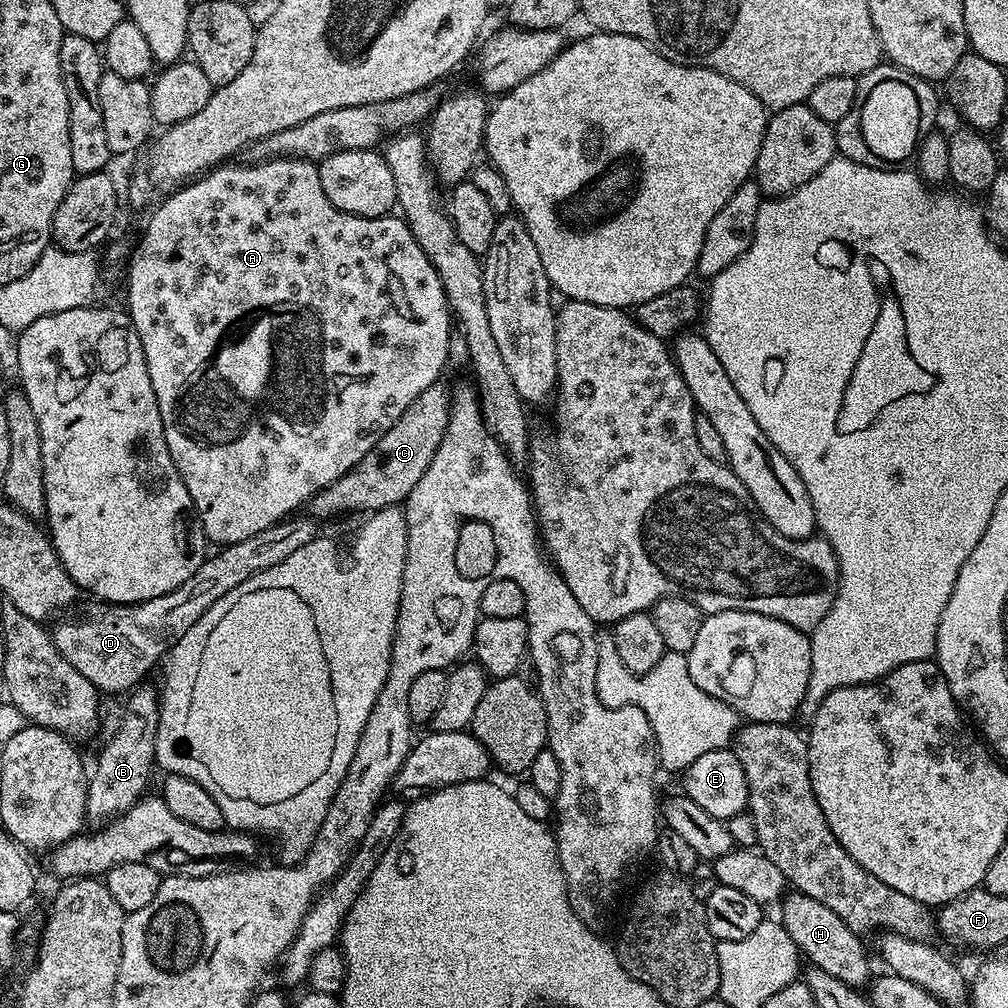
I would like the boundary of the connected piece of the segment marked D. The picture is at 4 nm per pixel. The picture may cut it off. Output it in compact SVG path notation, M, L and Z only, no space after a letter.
M304 514L279 520L274 526L254 534L254 538L223 545L217 556L209 555L204 559L196 573L170 594L143 600L140 604L96 606L100 608L94 609L85 620L62 621L57 628L51 629L58 654L62 654L62 658L101 693L131 693L145 679L143 676L163 661L182 634L218 602L218 598L234 590L234 586L242 586L246 578L254 578L254 574L278 566L278 562L290 558L294 550L306 546L318 535L317 521L300 515Z

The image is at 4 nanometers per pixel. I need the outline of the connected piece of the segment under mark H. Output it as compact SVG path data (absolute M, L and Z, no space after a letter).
M795 890L783 897L779 908L778 919L786 934L794 938L796 948L805 961L812 960L808 962L826 970L826 974L834 974L834 978L846 982L846 986L851 988L863 989L869 983L868 952L860 941L863 939L854 930L850 930L850 926L846 926L846 922L842 922L842 918L834 914L834 910Z

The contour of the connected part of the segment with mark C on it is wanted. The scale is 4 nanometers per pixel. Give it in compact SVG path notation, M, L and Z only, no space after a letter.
M442 380L432 383L375 444L374 451L366 454L361 462L337 482L313 497L312 514L315 519L322 520L358 510L380 511L401 505L408 498L410 491L418 484L422 474L433 461L434 454L448 431L452 394L447 391L444 383Z

